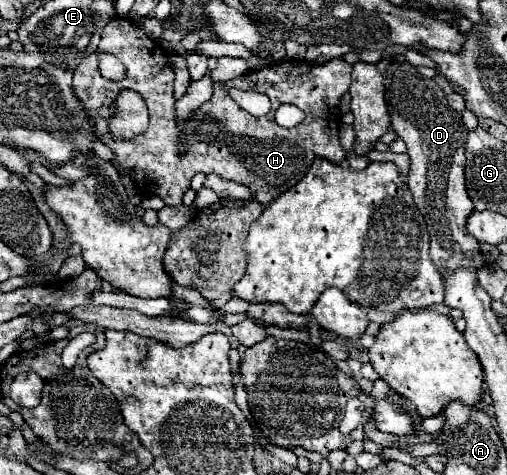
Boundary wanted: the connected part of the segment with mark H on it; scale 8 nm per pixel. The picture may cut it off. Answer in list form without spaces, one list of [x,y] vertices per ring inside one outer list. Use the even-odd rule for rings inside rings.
[[[114,18],[112,22],[106,24],[98,50],[96,54],[86,56],[84,60],[80,60],[80,64],[74,70],[74,92],[76,96],[82,100],[84,108],[88,110],[88,114],[94,118],[98,134],[102,138],[102,142],[112,148],[112,152],[116,154],[118,164],[122,166],[124,174],[130,176],[138,190],[144,196],[158,196],[162,198],[168,206],[178,206],[182,204],[182,194],[190,188],[190,180],[194,178],[194,174],[204,172],[204,174],[218,174],[226,180],[234,180],[238,184],[244,184],[250,188],[252,196],[268,206],[276,196],[280,196],[282,192],[290,190],[292,186],[296,186],[304,174],[308,172],[308,168],[312,166],[314,158],[324,158],[332,164],[340,164],[344,160],[344,150],[340,146],[338,140],[338,130],[340,130],[340,98],[348,92],[350,88],[350,72],[352,66],[348,62],[344,62],[342,58],[334,58],[328,60],[324,64],[308,64],[308,62],[298,62],[298,60],[286,60],[284,64],[274,64],[272,70],[260,70],[260,72],[252,72],[246,76],[240,76],[236,80],[224,82],[224,84],[214,84],[214,94],[208,102],[204,102],[194,114],[192,114],[192,122],[186,124],[184,128],[184,140],[186,140],[186,156],[178,156],[176,148],[178,148],[178,140],[180,140],[180,132],[176,126],[176,110],[174,110],[174,96],[172,96],[172,86],[174,86],[174,72],[168,66],[168,56],[162,50],[160,44],[156,44],[136,22],[124,20],[124,18]],[[106,52],[112,54],[116,58],[122,60],[122,64],[126,66],[126,78],[120,82],[110,82],[106,78],[100,76],[98,72],[98,54]],[[230,88],[240,88],[240,90],[254,90],[254,92],[262,92],[272,100],[272,110],[262,116],[262,118],[254,118],[252,114],[248,114],[246,110],[242,110],[228,94]],[[122,90],[134,90],[138,92],[144,100],[150,100],[150,128],[142,132],[142,146],[130,146],[130,140],[122,140],[122,138],[114,138],[114,136],[106,136],[104,132],[108,132],[108,118],[112,114],[114,108],[114,100],[118,98],[118,94]],[[280,104],[294,104],[298,106],[302,112],[306,112],[306,120],[296,126],[296,128],[280,128],[274,120],[274,112]]]

